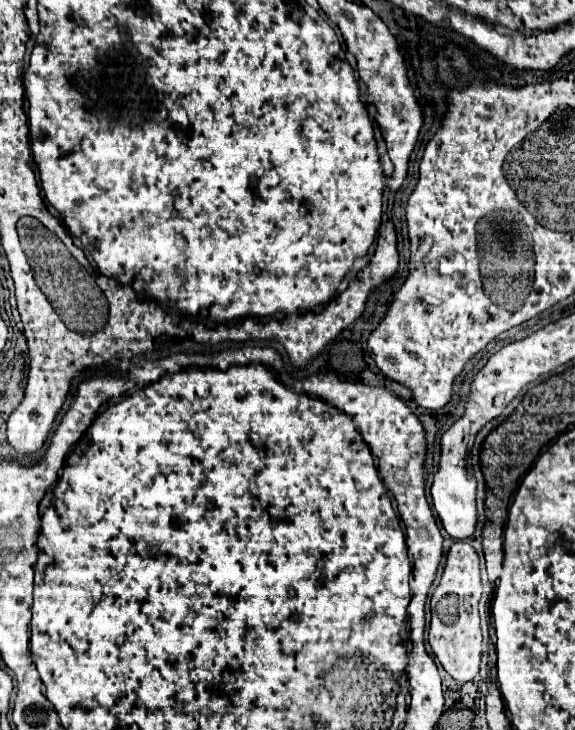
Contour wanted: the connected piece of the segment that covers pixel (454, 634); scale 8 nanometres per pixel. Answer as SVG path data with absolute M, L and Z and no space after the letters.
M456 541L448 551L442 579L430 599L432 623L428 631L428 643L432 647L432 653L444 667L444 671L460 683L472 681L480 671L480 657L482 657L482 631L478 617L480 595L482 595L482 581L480 581L478 553L468 541Z

